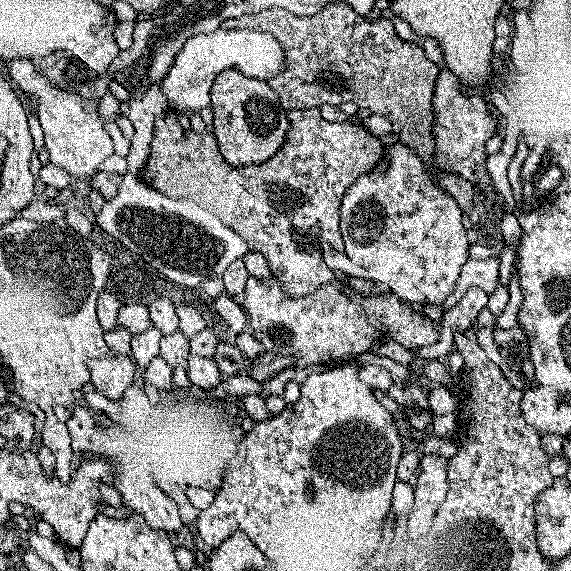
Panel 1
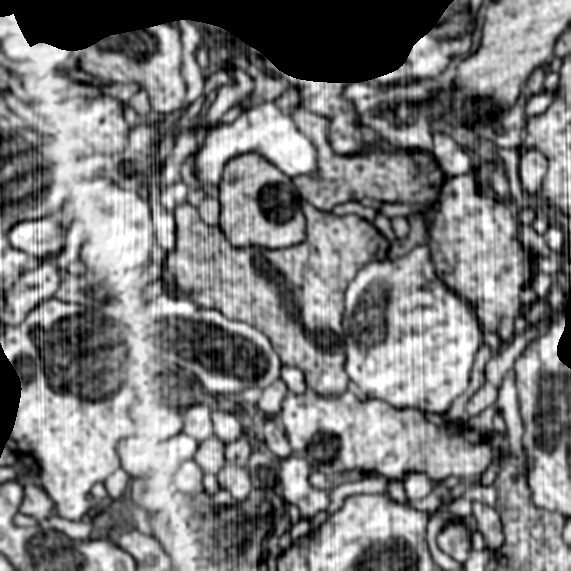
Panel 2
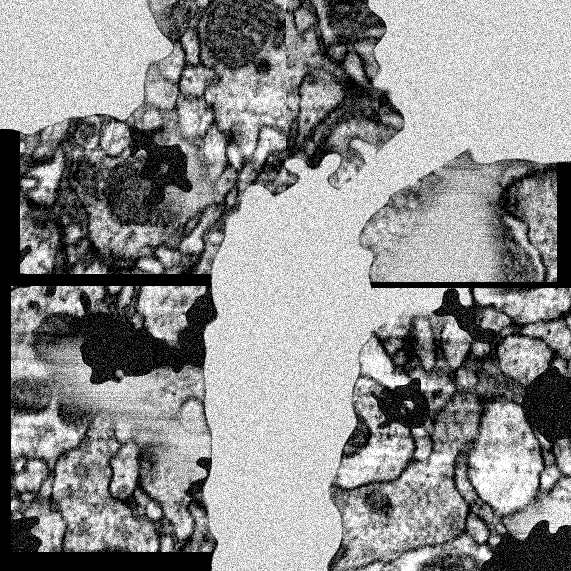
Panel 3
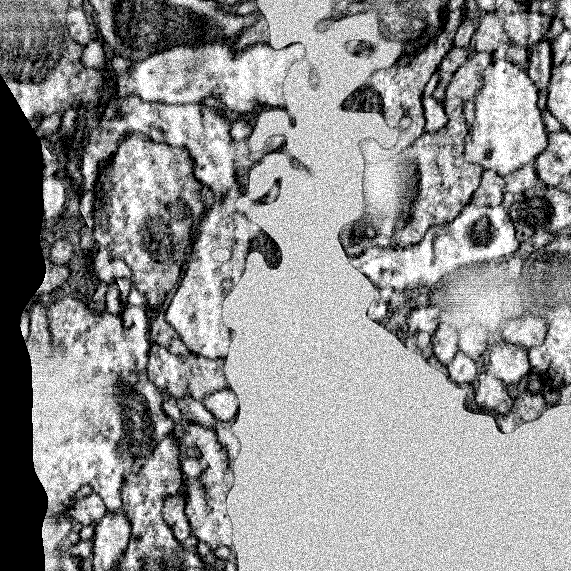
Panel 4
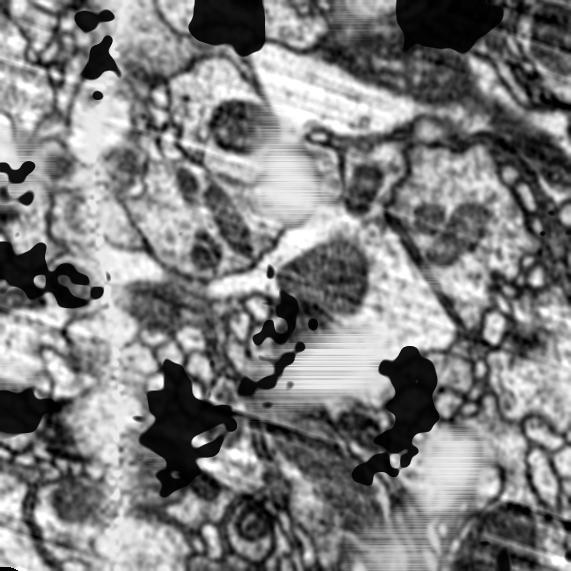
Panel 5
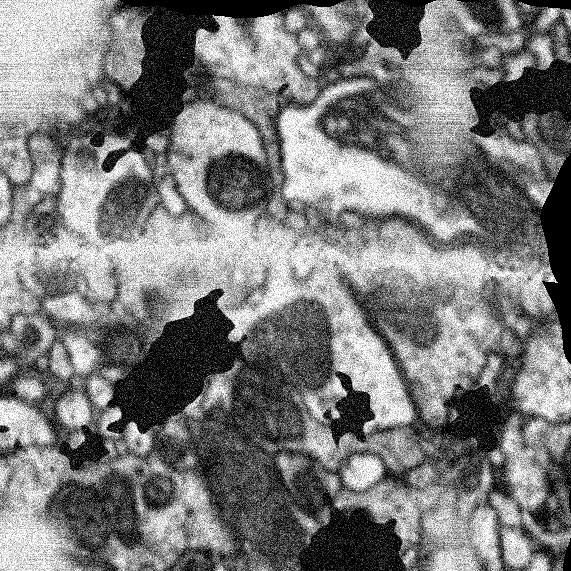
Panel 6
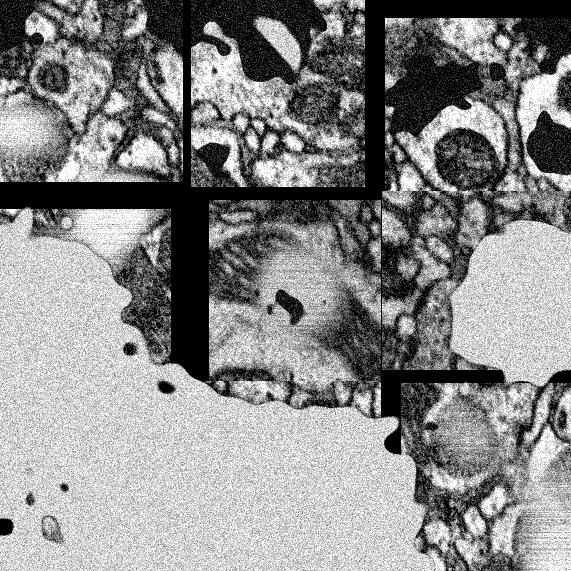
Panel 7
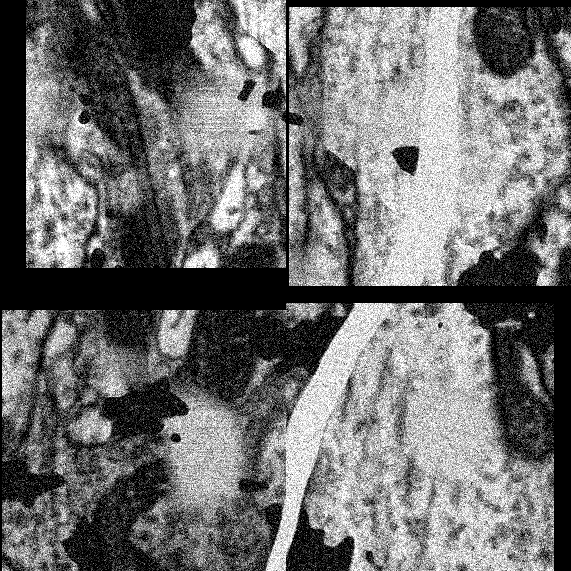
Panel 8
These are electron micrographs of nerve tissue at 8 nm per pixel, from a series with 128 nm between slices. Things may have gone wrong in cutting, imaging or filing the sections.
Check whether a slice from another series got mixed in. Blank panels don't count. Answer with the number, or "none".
8

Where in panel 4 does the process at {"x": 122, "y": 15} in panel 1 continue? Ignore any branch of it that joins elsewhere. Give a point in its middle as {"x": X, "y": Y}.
{"x": 488, "y": 36}

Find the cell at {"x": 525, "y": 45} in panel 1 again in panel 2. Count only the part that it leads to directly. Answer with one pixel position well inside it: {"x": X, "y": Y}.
{"x": 532, "y": 166}

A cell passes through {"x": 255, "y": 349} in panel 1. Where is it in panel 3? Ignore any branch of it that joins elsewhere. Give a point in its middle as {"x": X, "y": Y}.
{"x": 49, "y": 173}

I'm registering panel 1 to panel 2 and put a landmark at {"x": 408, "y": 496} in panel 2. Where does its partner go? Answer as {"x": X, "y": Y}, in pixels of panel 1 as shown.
{"x": 379, "y": 378}

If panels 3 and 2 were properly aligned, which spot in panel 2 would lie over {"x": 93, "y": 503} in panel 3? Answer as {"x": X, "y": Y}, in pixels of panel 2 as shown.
{"x": 530, "y": 568}

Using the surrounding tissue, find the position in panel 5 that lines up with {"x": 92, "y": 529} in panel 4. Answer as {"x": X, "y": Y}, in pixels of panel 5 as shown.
{"x": 558, "y": 486}

